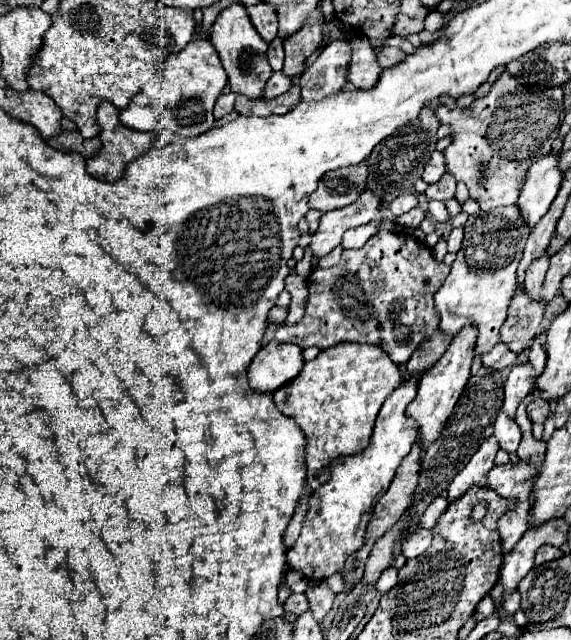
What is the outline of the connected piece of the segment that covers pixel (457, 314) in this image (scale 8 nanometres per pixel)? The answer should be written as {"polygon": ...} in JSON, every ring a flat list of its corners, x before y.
{"polygon":[[516,204,478,212,470,216,464,226,462,248,456,254,448,280,436,292,434,300,440,312,440,328,444,332,456,334,466,324,480,330,476,354,484,354,500,342,500,328,508,318,508,306,516,292,516,268,522,260,528,236,530,228]]}

